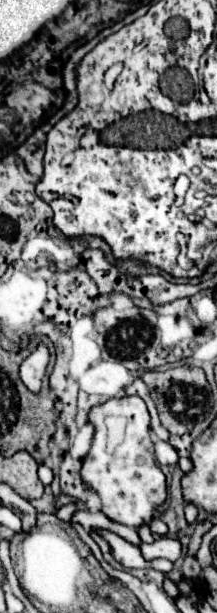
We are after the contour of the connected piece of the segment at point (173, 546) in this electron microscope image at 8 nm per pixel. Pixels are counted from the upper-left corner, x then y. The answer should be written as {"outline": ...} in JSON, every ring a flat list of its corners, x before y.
{"outline":[[162,536,152,544,140,544,140,550,146,560,168,558,168,560,176,562,180,558,180,542,174,538,168,538,168,536]]}

